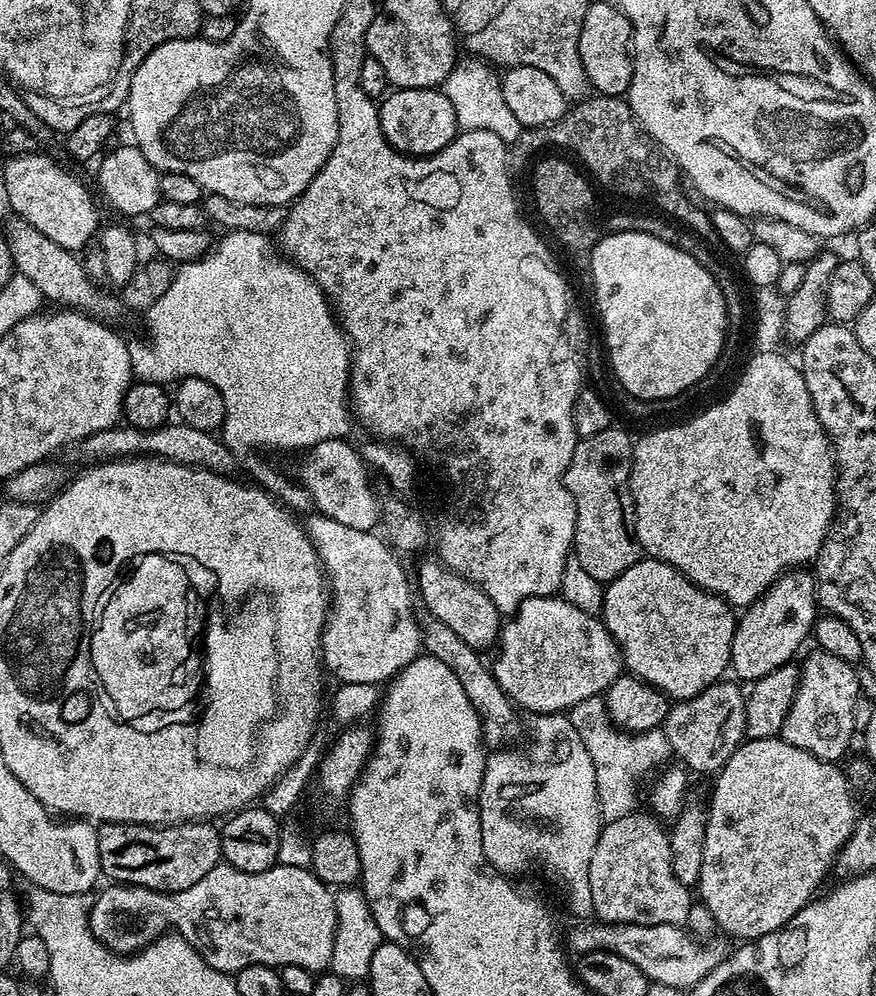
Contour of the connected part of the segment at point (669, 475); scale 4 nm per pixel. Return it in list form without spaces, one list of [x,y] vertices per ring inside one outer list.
[[[764,398],[762,416],[752,418],[750,422],[742,418],[724,418],[719,407],[712,408],[712,412],[708,412],[708,416],[700,416],[696,424],[691,423],[687,424],[687,427],[675,428],[675,431],[663,431],[659,435],[648,436],[639,444],[639,451],[636,452],[635,475],[628,482],[628,488],[632,491],[636,537],[641,549],[651,559],[661,560],[674,566],[699,588],[720,596],[727,604],[732,605],[733,609],[743,610],[759,600],[766,589],[785,572],[811,565],[815,561],[824,539],[828,537],[828,529],[832,527],[838,507],[834,491],[836,474],[832,446],[816,416],[811,398]]]

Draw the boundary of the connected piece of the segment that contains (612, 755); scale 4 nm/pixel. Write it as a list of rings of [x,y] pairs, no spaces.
[[[600,696],[574,705],[570,710],[570,719],[586,750],[590,750],[590,758],[594,762],[601,817],[605,821],[617,820],[637,811],[636,791],[640,788],[640,779],[647,772],[655,773],[665,763],[663,760],[669,759],[670,749],[666,734],[660,728],[649,732],[625,732],[617,728],[608,717],[608,711]]]

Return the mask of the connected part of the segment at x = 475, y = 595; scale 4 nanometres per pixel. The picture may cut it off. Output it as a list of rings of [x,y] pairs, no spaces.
[[[439,559],[424,560],[420,564],[420,588],[418,584],[418,596],[424,599],[424,604],[428,607],[428,616],[433,620],[442,622],[462,638],[471,648],[485,650],[497,643],[501,633],[502,614],[486,598],[486,594],[477,584],[471,584],[461,576],[444,567]]]

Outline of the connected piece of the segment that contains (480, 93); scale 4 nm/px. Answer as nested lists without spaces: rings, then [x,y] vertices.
[[[479,58],[467,59],[457,59],[442,85],[446,98],[450,98],[450,106],[454,106],[457,125],[465,132],[486,130],[490,134],[498,134],[505,145],[511,146],[519,138],[522,126],[518,118],[514,118],[510,106],[506,106],[506,98],[502,98],[501,77],[497,69]]]

